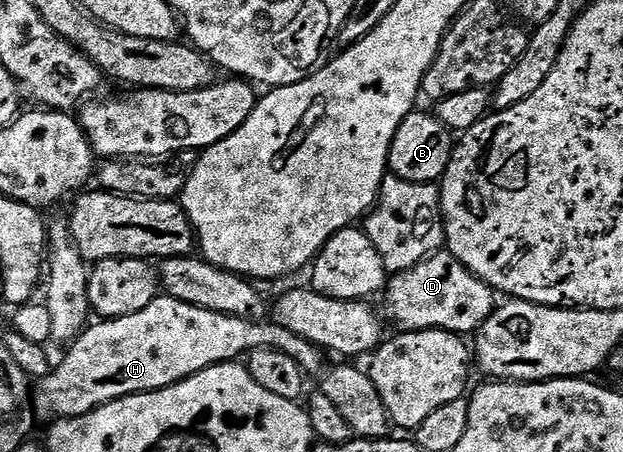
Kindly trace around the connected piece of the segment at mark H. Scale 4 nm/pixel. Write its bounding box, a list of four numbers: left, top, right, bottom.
[33,296,323,424]

